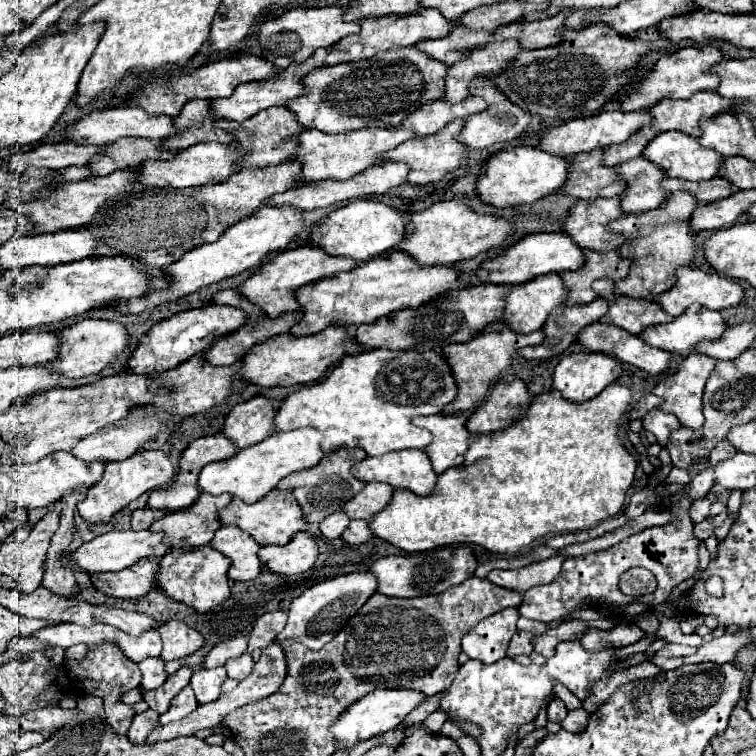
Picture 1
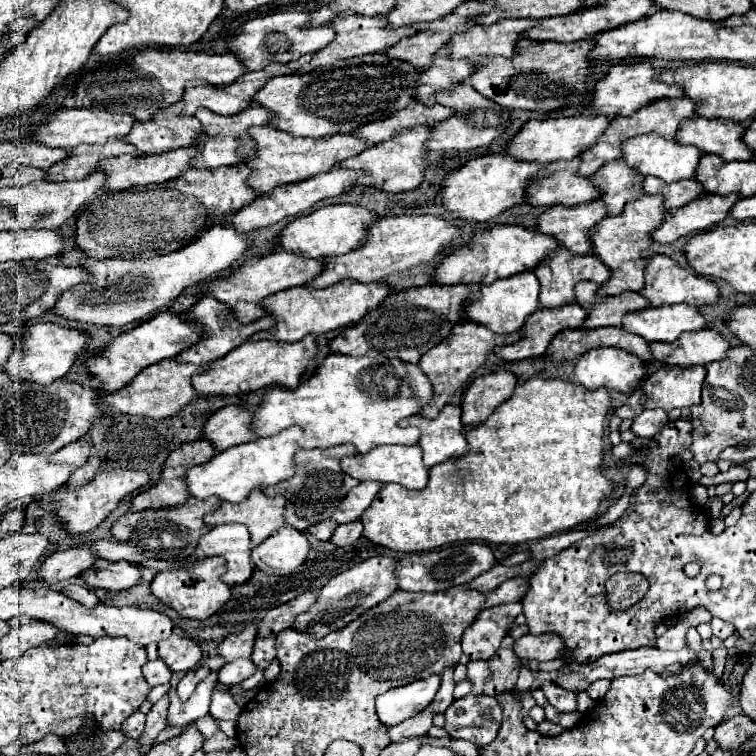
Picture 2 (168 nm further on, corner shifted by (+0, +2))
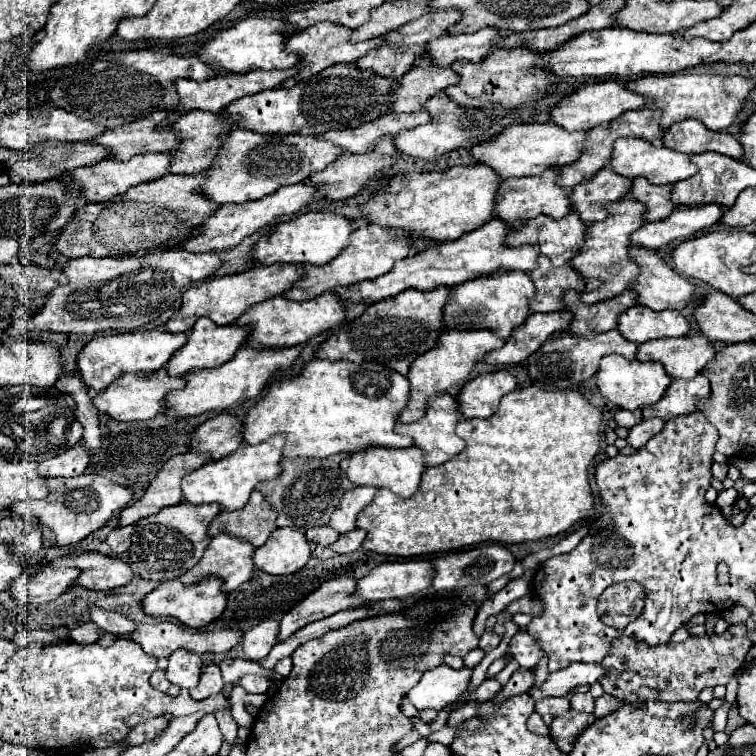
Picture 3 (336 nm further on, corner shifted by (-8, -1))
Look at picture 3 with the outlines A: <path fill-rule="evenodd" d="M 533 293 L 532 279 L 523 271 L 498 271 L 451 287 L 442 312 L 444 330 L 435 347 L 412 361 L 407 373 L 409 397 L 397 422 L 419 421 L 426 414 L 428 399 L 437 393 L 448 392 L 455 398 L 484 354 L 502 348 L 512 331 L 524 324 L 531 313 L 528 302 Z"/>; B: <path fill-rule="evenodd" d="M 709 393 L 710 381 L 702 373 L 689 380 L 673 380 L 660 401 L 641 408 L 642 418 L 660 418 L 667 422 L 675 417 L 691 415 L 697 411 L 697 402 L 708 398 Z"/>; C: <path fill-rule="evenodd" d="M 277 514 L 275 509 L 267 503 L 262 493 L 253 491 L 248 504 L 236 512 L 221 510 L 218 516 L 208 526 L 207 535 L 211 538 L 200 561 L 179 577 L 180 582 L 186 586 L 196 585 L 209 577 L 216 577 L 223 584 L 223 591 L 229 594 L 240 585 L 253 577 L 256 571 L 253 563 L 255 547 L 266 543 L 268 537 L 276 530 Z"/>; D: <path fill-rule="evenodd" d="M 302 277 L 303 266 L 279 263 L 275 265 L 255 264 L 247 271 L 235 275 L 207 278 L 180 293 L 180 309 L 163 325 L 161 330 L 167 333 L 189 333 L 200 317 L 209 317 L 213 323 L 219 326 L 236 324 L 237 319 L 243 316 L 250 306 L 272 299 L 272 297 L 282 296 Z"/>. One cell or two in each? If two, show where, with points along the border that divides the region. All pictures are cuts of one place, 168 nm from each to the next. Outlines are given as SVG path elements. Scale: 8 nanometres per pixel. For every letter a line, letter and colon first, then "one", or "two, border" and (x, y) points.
A: two, border (444, 330), (487, 329), (494, 332), (504, 342)
B: one
C: two, border (211, 538), (223, 532), (237, 536), (254, 547)
D: one

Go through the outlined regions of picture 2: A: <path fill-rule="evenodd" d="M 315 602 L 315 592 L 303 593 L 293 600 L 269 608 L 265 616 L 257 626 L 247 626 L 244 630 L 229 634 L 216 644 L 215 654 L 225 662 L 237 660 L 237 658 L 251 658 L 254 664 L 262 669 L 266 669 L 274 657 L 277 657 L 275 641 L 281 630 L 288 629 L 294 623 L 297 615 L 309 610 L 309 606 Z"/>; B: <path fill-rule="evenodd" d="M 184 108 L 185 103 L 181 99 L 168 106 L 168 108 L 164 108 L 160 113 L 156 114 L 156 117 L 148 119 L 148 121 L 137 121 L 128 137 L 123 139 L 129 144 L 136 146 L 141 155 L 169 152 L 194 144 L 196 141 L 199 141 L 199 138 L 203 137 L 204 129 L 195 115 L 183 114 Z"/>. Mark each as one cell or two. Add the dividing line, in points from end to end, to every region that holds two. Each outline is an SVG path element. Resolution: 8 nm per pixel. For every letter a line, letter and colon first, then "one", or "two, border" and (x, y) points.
A: two, border (257, 626), (250, 652), (251, 657)
B: one

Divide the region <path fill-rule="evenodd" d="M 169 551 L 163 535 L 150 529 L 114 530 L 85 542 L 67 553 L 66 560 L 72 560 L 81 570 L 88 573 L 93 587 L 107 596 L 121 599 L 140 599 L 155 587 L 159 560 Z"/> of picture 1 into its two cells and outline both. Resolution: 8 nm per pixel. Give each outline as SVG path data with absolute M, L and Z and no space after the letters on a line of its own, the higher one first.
M131 529L114 530L93 538L89 542L84 541L84 544L80 548L67 553L66 560L72 560L81 570L91 575L101 572L124 570L124 568L129 568L130 565L136 564L136 562L143 560L143 558L152 557L159 561L168 551L169 549L163 541L163 535L150 532L150 529L140 531Z
M143 558L124 570L91 574L93 587L107 596L121 599L140 599L155 587L159 561Z

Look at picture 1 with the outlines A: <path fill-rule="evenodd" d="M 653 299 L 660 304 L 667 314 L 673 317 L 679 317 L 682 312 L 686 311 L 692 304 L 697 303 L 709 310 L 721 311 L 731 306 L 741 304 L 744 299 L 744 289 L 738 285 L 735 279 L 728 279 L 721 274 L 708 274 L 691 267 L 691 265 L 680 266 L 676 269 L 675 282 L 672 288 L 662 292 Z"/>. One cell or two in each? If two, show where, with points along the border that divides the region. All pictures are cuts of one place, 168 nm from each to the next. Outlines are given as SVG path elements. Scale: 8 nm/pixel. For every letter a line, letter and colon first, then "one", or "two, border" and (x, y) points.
A: one

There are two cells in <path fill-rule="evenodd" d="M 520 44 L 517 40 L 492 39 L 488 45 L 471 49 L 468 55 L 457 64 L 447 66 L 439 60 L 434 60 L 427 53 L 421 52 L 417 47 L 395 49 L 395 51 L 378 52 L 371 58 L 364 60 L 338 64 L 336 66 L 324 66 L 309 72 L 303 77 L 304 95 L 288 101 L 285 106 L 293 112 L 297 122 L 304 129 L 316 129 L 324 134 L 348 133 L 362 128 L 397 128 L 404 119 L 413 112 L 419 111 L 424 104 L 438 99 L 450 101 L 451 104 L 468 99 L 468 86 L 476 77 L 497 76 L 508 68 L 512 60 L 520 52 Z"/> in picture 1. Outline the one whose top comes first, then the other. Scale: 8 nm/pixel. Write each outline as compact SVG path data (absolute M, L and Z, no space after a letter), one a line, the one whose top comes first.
M492 39L488 45L471 49L457 64L448 67L445 76L445 92L441 99L451 104L468 99L468 86L476 77L497 76L508 68L520 52L517 40Z
M417 47L378 52L371 58L336 66L324 66L309 72L303 77L303 86L307 92L288 101L285 106L293 112L297 122L304 129L316 129L324 134L341 134L374 127L397 128L409 115L424 107L424 104L441 99L445 92L444 78L447 76L448 67L447 64L421 52Z

